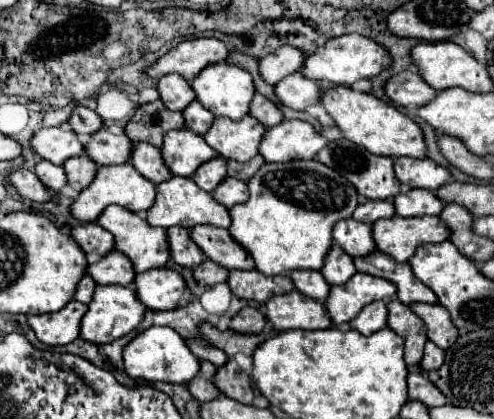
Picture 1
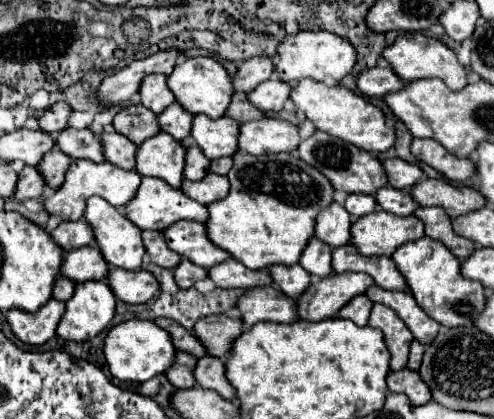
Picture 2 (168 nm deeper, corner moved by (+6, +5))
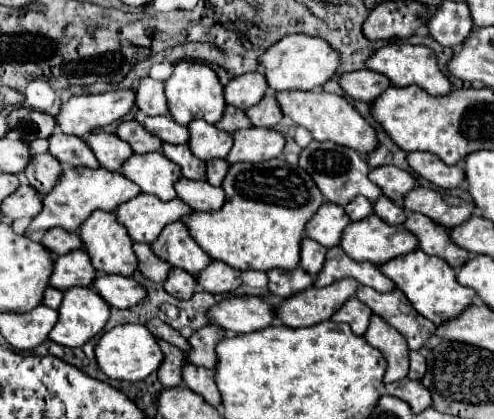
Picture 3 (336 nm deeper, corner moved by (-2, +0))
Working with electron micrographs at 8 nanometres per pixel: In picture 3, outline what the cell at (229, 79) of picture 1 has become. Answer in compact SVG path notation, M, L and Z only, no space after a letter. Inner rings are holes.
M180 61L174 65L174 73L166 81L166 99L168 99L168 113L170 117L180 123L188 125L194 119L204 119L206 123L220 121L224 113L224 87L220 85L216 73L200 61Z

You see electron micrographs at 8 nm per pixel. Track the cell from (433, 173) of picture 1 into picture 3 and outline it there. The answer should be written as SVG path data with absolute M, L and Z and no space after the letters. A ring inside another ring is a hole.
M388 165L388 167L376 167L370 171L370 181L374 181L382 193L392 199L396 205L402 205L402 199L404 195L416 185L414 177L394 165Z

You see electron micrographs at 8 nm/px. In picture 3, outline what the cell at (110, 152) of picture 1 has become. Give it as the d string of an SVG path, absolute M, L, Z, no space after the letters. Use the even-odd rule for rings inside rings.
M54 129L54 133L48 137L50 149L48 153L56 157L62 165L74 165L74 167L90 167L98 169L96 157L90 153L88 145L80 137L72 137L62 133L60 129Z

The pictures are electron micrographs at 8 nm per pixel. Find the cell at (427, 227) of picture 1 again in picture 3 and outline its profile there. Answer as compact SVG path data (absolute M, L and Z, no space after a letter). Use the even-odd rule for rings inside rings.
M370 215L362 221L350 223L340 239L340 247L354 261L370 261L380 265L386 257L406 255L416 249L416 237L402 227L390 227L380 217Z

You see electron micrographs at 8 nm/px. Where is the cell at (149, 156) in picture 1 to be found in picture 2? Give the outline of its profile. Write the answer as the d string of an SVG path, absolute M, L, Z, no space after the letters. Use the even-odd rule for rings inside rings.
M112 132L112 134L100 134L104 156L108 162L120 166L122 170L136 170L136 150L138 146L128 140L126 136Z

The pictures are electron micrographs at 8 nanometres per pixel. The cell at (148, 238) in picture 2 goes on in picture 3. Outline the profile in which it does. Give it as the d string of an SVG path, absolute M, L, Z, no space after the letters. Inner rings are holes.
M132 245L132 249L134 249L136 259L138 259L138 271L146 279L150 279L154 283L162 283L164 277L168 277L172 267L164 265L164 261L160 261L160 259L152 257L152 251L148 245Z

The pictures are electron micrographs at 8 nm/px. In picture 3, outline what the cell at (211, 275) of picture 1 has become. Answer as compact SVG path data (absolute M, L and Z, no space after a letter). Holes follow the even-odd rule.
M172 269L172 273L164 281L166 293L170 293L176 299L190 299L194 293L194 287L196 287L194 275L190 275L188 271L182 271L182 269Z

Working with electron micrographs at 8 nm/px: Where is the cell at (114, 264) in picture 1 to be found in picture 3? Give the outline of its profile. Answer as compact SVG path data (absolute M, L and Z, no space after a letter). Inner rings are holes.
M76 249L54 259L48 285L66 291L70 287L88 287L94 281L94 277L96 271L92 269L88 255L82 249Z

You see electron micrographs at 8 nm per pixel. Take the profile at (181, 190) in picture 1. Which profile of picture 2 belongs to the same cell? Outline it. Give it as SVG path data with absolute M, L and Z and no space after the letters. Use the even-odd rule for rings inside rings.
M142 178L142 184L136 192L136 198L124 206L124 214L128 220L132 220L140 230L166 230L178 220L196 220L196 222L206 222L208 220L208 208L190 196L182 192L182 188L172 188L160 178Z

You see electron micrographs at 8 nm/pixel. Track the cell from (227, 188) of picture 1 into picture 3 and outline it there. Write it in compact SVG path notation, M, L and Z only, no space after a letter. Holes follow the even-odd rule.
M182 177L174 183L174 189L192 211L216 211L224 205L224 191L206 181L190 181Z

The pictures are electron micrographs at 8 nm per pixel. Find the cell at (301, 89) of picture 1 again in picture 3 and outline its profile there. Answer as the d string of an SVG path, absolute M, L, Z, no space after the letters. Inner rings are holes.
M272 91L266 93L256 107L246 109L246 117L252 121L254 127L272 129L274 125L278 125L280 119L282 119L282 113L280 113L280 107L276 105L274 93L272 93Z

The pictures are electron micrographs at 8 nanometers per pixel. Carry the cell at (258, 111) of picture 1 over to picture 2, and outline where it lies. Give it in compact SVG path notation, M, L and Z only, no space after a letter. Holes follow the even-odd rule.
M236 92L236 96L232 96L232 104L230 104L226 116L244 124L244 122L250 122L250 120L264 118L264 112L260 108L254 108L254 104L248 100L246 92Z

